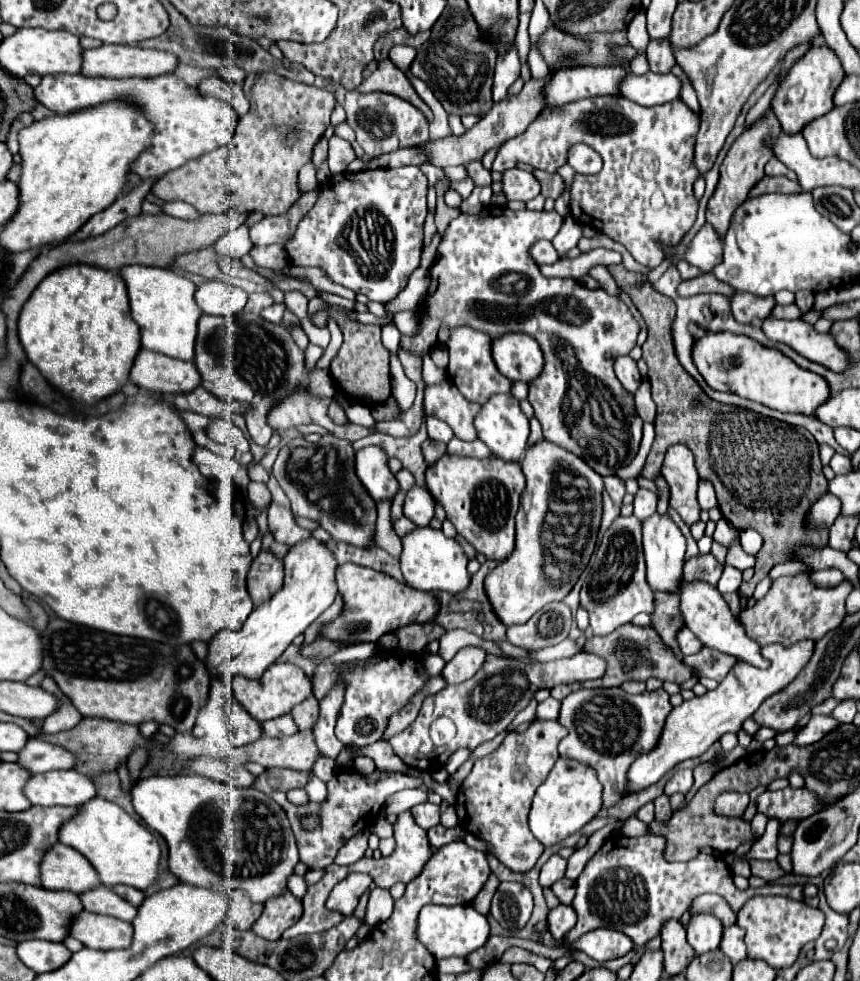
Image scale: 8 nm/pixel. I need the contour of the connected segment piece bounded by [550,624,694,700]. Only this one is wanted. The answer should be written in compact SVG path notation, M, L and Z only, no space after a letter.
M626 624L618 630L614 630L608 636L590 636L586 642L586 652L594 652L608 662L608 670L602 678L598 680L588 680L584 684L560 684L550 690L550 696L556 700L564 700L566 694L576 692L580 688L612 688L612 686L622 686L626 680L642 680L646 682L648 678L660 678L660 680L670 680L676 684L682 684L694 676L692 668L688 668L684 662L674 658L674 652L662 642L662 638L654 632L654 628L640 628L634 624Z

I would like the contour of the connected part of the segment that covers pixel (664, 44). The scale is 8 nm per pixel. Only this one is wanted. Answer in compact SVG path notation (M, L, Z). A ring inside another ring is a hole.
M650 40L648 50L646 50L646 58L650 62L650 70L658 72L658 74L666 74L674 66L674 54L670 50L668 40Z

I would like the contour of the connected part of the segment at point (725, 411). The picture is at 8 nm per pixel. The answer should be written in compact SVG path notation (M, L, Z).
M622 264L610 266L608 270L614 276L616 284L632 298L632 302L636 304L636 308L640 310L640 314L648 326L648 340L642 346L642 350L644 350L642 358L648 366L648 380L652 384L652 398L658 406L658 414L656 414L656 438L654 438L654 444L650 448L650 454L646 458L646 464L644 464L640 476L654 480L660 474L664 452L672 444L678 444L678 442L686 444L694 452L698 476L700 476L700 480L712 482L716 496L718 496L718 506L720 506L724 518L728 522L732 522L734 528L740 528L740 530L754 528L764 538L764 548L756 556L754 578L750 582L742 582L742 586L738 590L740 596L750 598L754 594L756 584L768 576L768 572L774 564L790 560L790 550L796 544L802 544L802 542L814 544L814 546L828 544L826 530L806 530L804 528L804 520L806 520L810 506L820 496L826 494L826 484L828 484L822 474L822 464L818 458L818 442L814 440L814 436L810 436L810 432L806 428L790 426L786 422L766 418L762 414L756 414L756 412L750 412L750 410L744 410L738 406L720 404L720 402L714 402L712 398L708 398L700 390L700 386L694 382L694 378L680 366L680 362L674 354L674 344L672 344L672 334L670 334L670 326L676 316L674 302L668 296L662 296L660 292L656 292L652 288L652 284L648 282L648 276L642 272L630 272Z

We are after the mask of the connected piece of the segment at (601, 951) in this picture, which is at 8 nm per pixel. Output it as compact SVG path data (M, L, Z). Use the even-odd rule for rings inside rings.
M600 928L600 930L586 932L584 936L580 936L578 940L574 940L570 944L572 952L574 950L584 952L586 956L590 956L596 962L606 962L606 960L612 960L612 958L620 958L620 956L628 954L632 948L634 948L634 944L628 936L624 936L618 930L610 930L610 928L608 930Z

